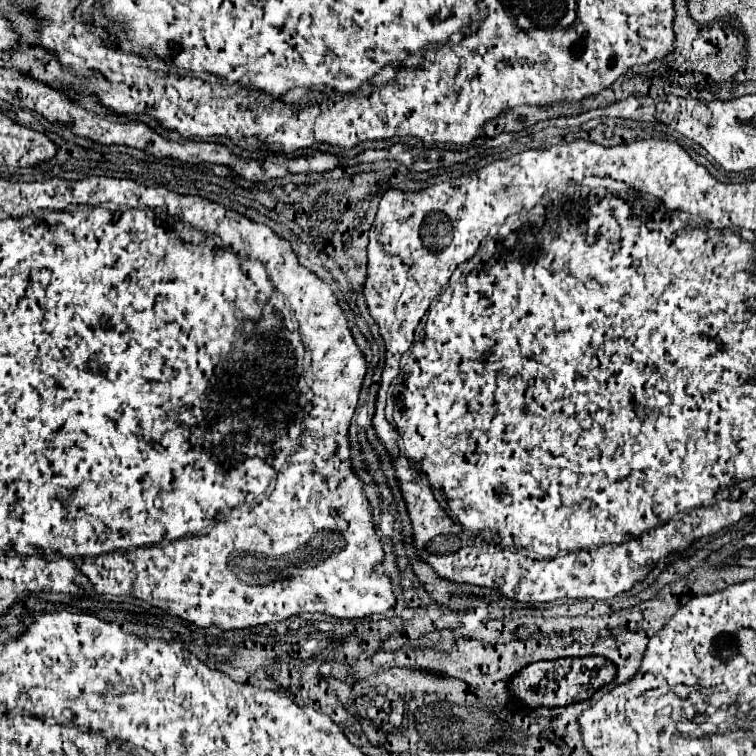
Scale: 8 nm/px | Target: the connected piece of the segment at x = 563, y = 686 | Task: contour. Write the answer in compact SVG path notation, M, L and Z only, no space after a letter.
M566 657L566 659L538 661L526 665L524 669L520 669L510 677L508 689L510 695L516 699L518 707L552 709L588 699L596 689L600 689L606 683L612 683L614 677L616 677L616 667L610 665L610 661L604 657Z

